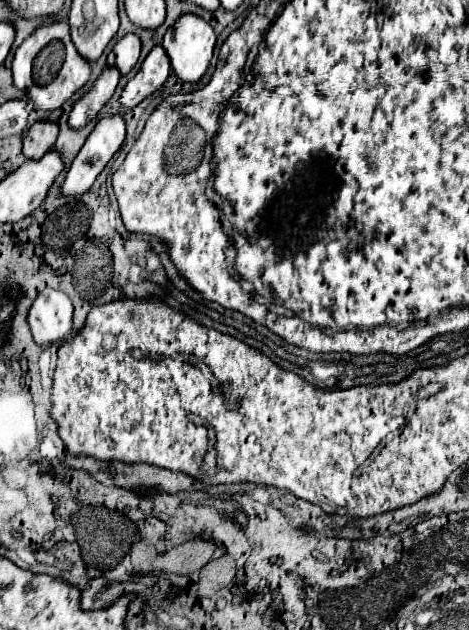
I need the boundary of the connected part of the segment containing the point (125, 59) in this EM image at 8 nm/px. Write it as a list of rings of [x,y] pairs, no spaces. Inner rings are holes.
[[[134,33],[124,35],[116,45],[114,45],[114,55],[116,55],[116,67],[120,69],[122,75],[126,75],[138,61],[140,57],[140,39]]]

